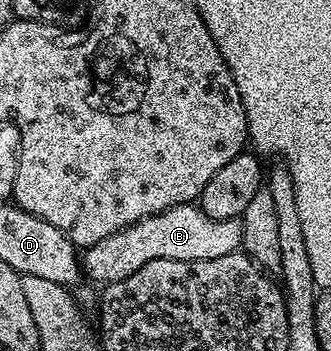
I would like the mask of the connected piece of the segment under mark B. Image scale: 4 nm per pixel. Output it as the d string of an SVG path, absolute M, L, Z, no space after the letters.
M187 204L162 210L135 222L133 226L116 231L112 236L100 240L100 244L85 247L80 266L85 277L87 274L94 282L109 284L132 276L132 272L144 268L148 260L216 260L220 256L235 253L241 245L242 224L239 219L212 220L201 205Z

